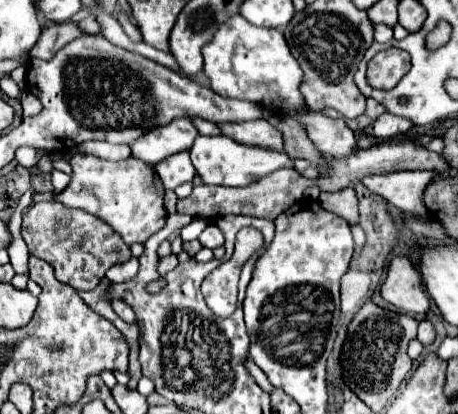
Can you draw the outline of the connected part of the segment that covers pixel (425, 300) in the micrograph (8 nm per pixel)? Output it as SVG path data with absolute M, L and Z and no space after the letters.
M397 256L391 260L387 278L381 286L381 296L397 306L399 312L411 312L411 316L427 314L431 304L431 298L421 284L419 268L407 256Z

